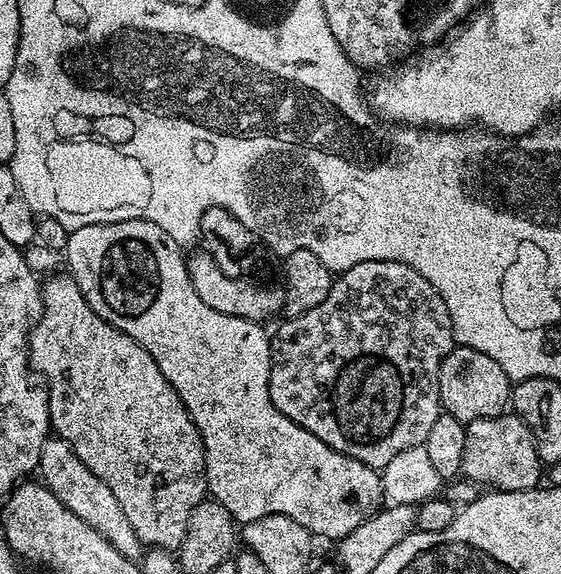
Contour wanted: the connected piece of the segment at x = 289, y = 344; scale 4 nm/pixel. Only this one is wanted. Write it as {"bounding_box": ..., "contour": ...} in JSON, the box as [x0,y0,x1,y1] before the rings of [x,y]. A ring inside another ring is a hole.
{"bounding_box":[268,260,454,470],"contour":[[[397,260],[358,262],[358,266],[350,266],[350,270],[339,273],[333,279],[330,294],[326,294],[326,298],[318,302],[318,306],[304,308],[301,313],[301,316],[286,321],[277,330],[276,336],[271,337],[272,361],[268,389],[278,411],[286,418],[290,418],[290,422],[314,434],[314,438],[326,442],[326,446],[377,470],[383,470],[390,462],[390,458],[394,458],[394,454],[402,454],[402,450],[421,447],[426,434],[430,434],[430,426],[434,426],[434,422],[442,414],[438,374],[442,362],[452,353],[454,347],[452,319],[446,310],[446,302],[440,297],[438,290],[434,290],[434,286],[430,286],[430,282],[426,282],[426,278],[418,274],[418,270]]]}

